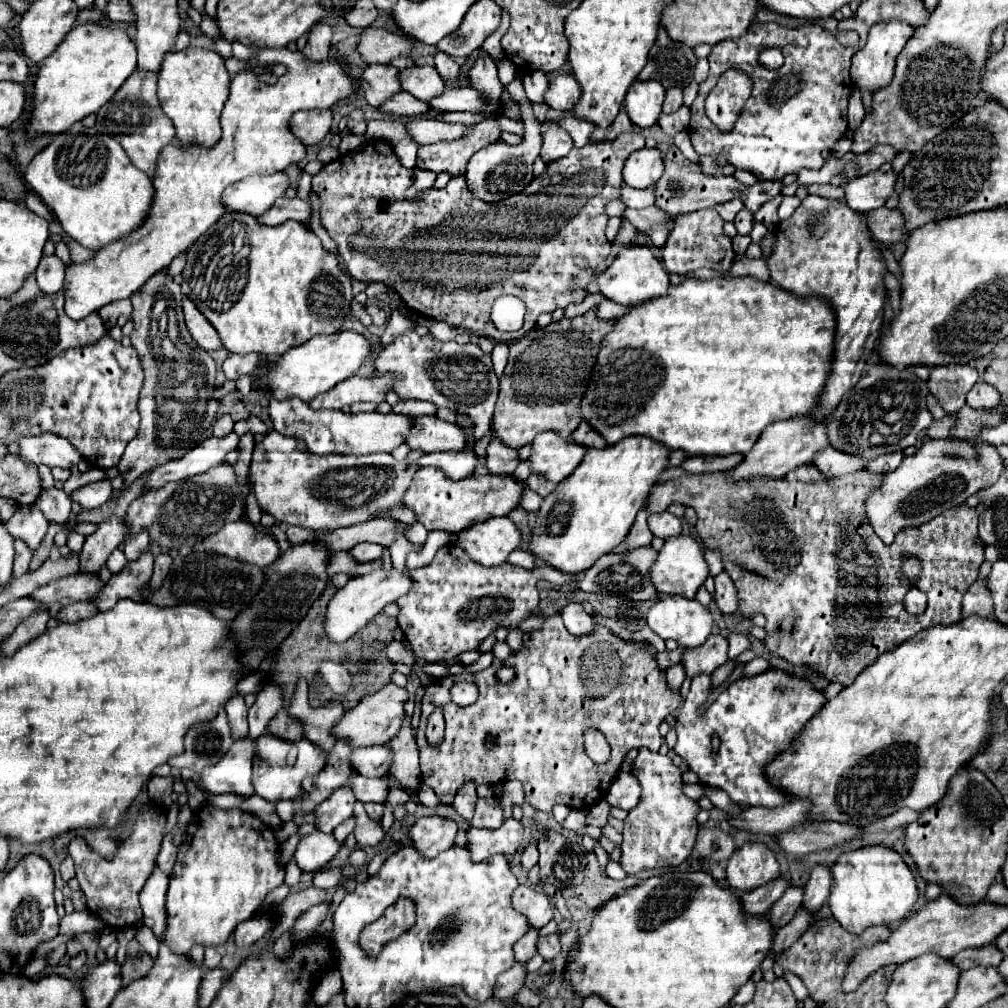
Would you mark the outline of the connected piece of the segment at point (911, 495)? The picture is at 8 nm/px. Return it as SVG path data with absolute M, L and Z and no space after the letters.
M945 438L945 440L927 440L913 456L905 456L903 462L899 464L897 470L889 472L881 484L879 490L875 490L869 500L867 500L867 516L875 528L875 532L879 534L879 538L885 544L893 544L895 534L905 526L919 526L931 518L935 518L937 514L961 504L963 500L967 500L969 496L977 494L979 490L993 486L999 478L999 474L1003 472L1003 458L999 456L997 448L991 444L979 444L979 442L967 442L967 440L953 440L953 438Z

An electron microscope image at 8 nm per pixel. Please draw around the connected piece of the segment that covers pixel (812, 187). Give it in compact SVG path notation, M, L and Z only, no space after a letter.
M809 184L805 186L809 194L819 194L825 198L837 198L843 200L843 188L841 186L833 186L833 184Z

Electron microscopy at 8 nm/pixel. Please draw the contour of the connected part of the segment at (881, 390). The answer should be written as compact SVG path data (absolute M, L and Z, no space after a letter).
M871 364L861 382L843 396L829 418L831 446L841 452L861 454L867 460L913 446L921 436L925 436L925 430L935 420L925 404L927 394L927 380L917 378L909 370L899 374L899 370L891 364Z

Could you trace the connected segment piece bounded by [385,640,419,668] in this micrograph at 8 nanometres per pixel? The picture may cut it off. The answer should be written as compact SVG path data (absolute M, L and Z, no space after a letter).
M391 642L389 646L387 646L387 656L393 660L393 662L401 662L401 664L407 664L407 666L411 666L411 668L415 668L419 662L417 662L417 656L411 652L411 650L407 650L403 644L399 644L399 642Z

